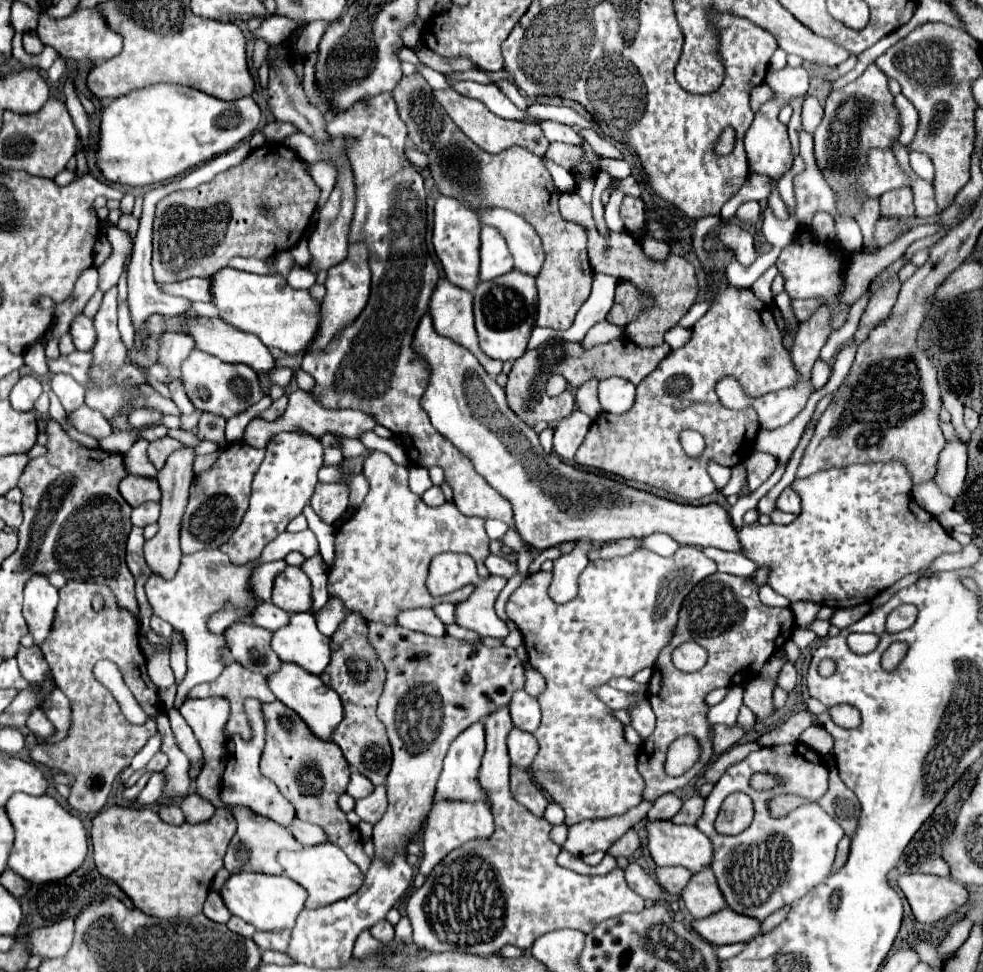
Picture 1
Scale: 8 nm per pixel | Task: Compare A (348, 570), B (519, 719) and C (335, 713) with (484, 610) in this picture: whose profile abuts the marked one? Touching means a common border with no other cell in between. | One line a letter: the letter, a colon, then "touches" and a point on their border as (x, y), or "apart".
A: touches (468, 596)
B: apart
C: apart

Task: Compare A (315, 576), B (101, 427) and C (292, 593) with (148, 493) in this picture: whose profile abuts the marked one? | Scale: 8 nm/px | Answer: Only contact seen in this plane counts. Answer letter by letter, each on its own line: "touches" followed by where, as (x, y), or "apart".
A: apart
B: apart
C: apart

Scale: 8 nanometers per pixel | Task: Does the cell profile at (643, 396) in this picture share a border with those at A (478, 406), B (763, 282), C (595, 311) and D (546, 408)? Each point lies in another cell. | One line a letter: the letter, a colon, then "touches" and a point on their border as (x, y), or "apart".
A: touches (593, 470)
B: touches (758, 298)
C: apart
D: touches (654, 369)

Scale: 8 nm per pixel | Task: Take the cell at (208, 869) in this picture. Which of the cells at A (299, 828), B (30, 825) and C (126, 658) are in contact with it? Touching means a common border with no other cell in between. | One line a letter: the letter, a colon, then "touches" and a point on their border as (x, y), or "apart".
A: apart
B: touches (89, 842)
C: touches (97, 811)

